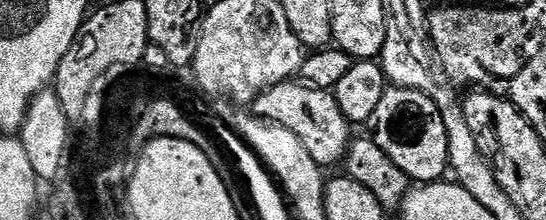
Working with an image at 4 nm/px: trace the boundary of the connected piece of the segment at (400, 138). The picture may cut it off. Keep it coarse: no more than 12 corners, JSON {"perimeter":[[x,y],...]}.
{"perimeter":[[388,87],[369,128],[413,182],[449,168],[443,113],[427,93]]}

